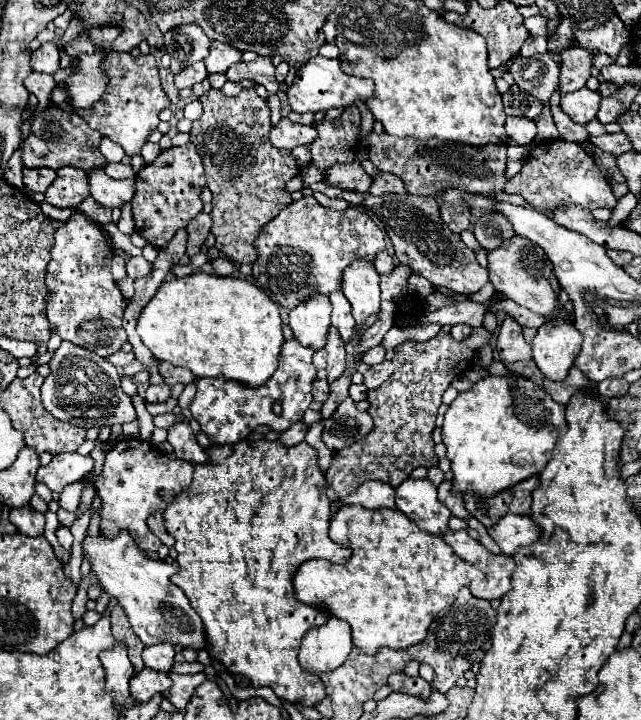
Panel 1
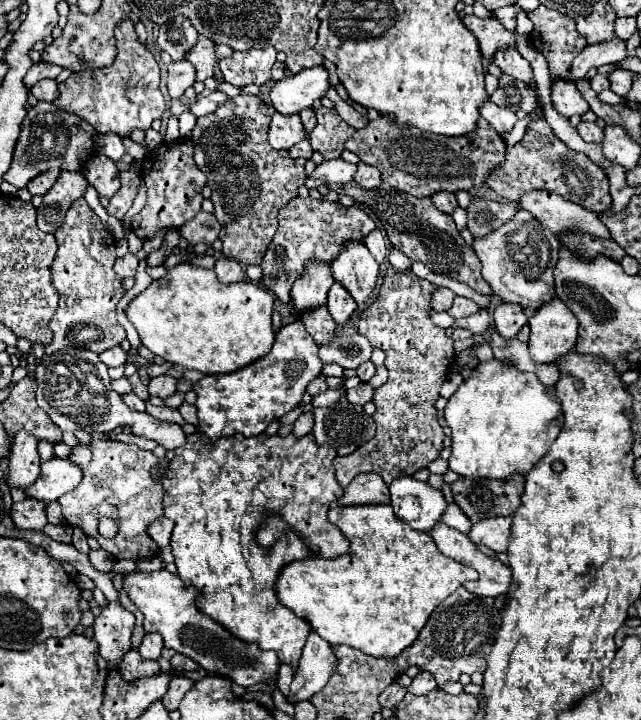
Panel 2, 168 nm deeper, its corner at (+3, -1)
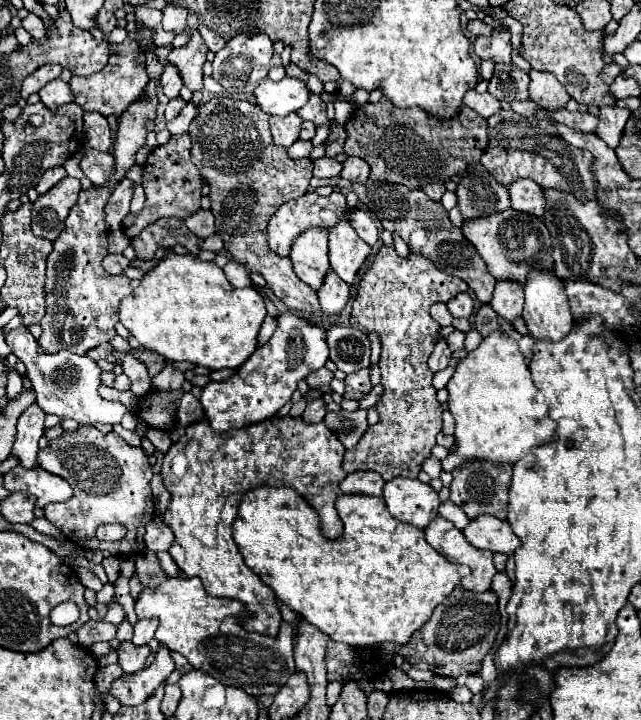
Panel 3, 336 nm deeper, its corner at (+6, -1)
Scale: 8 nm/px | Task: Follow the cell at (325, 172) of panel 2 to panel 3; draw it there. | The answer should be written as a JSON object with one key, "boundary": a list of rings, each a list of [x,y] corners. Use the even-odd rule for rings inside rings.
{"boundary":[[[319,158],[313,162],[313,176],[317,178],[335,178],[341,174],[341,162],[335,158]]]}

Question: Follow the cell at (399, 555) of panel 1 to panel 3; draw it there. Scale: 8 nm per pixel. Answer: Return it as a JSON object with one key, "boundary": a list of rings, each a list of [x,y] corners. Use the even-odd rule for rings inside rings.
{"boundary":[[[253,488],[239,504],[239,514],[233,524],[233,538],[245,564],[261,576],[261,580],[273,588],[277,598],[285,602],[293,612],[305,616],[309,624],[325,632],[335,642],[345,642],[355,648],[379,646],[383,642],[405,644],[421,624],[429,620],[433,608],[459,586],[459,566],[445,560],[433,550],[423,530],[413,528],[393,518],[383,502],[375,496],[341,494],[337,500],[337,512],[345,524],[339,540],[323,538],[319,530],[317,514],[305,506],[305,500],[289,488]]]}

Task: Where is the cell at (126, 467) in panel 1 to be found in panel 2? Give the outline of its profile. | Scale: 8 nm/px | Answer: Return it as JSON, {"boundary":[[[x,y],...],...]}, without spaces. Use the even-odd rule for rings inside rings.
{"boundary":[[[92,432],[92,442],[90,446],[74,446],[70,456],[70,462],[76,466],[80,464],[82,468],[82,482],[76,490],[68,492],[62,496],[58,502],[62,506],[62,516],[66,524],[72,528],[80,528],[86,536],[96,538],[100,546],[110,552],[114,558],[132,558],[132,560],[142,560],[158,554],[156,542],[148,536],[146,528],[152,520],[160,518],[164,514],[162,510],[162,486],[152,480],[150,470],[156,464],[168,466],[164,460],[158,460],[152,452],[146,452],[134,444],[122,444],[110,440],[106,434]],[[106,516],[112,518],[120,524],[120,532],[116,538],[108,540],[98,534],[98,520]]]}

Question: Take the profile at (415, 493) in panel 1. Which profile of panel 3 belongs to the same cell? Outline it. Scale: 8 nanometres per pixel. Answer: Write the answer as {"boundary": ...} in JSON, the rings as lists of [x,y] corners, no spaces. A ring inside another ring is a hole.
{"boundary":[[[393,478],[385,482],[383,500],[397,520],[417,528],[427,528],[439,514],[437,508],[441,504],[439,494],[429,484],[411,478]]]}

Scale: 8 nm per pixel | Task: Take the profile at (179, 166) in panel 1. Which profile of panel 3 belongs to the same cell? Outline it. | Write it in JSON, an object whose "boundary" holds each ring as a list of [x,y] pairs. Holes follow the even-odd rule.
{"boundary":[[[189,134],[171,136],[165,146],[157,146],[147,156],[147,166],[143,166],[143,188],[145,188],[145,208],[139,214],[127,214],[123,220],[123,232],[129,238],[135,238],[141,230],[145,230],[149,224],[157,222],[159,218],[189,218],[195,210],[199,210],[199,198],[201,198],[201,186],[203,178],[201,172],[197,172],[195,164],[189,158],[191,150],[191,138]]]}

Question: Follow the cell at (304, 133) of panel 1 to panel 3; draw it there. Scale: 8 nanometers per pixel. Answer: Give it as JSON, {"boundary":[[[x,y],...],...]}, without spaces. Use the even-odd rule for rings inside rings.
{"boundary":[[[289,114],[285,118],[281,116],[271,116],[269,124],[271,124],[271,134],[277,146],[285,146],[289,148],[297,138],[299,138],[299,130],[301,130],[301,118],[297,114]]]}

